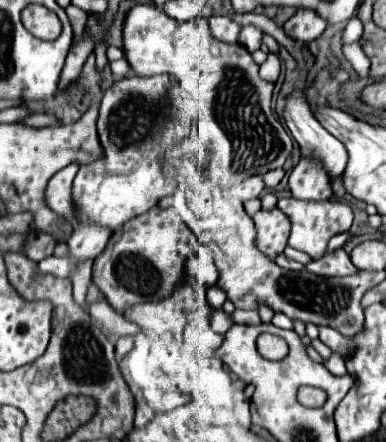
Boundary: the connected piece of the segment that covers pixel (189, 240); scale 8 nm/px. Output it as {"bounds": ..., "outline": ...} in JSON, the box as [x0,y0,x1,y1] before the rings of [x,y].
{"bounds":[93,207,198,313],"outline":[[[153,207],[149,213],[127,221],[127,225],[109,239],[105,251],[93,263],[93,281],[119,313],[137,303],[165,299],[181,281],[187,257],[198,255],[198,245],[195,233],[181,221],[173,207]]]}

